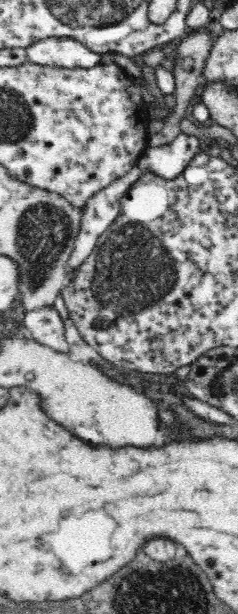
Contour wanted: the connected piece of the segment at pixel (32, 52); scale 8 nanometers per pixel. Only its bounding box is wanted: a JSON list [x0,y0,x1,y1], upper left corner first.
[27,38,101,70]

